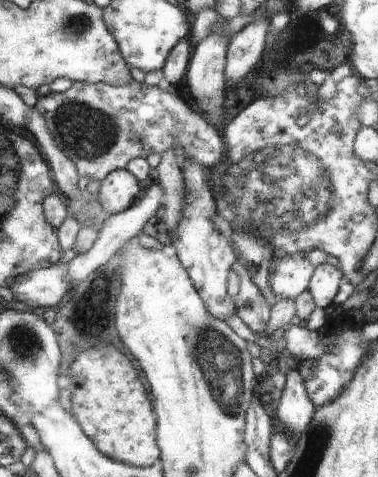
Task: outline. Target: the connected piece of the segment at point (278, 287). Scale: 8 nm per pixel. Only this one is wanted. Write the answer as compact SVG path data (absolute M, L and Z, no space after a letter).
M302 252L290 253L276 261L268 278L276 300L296 300L308 290L314 270Z

